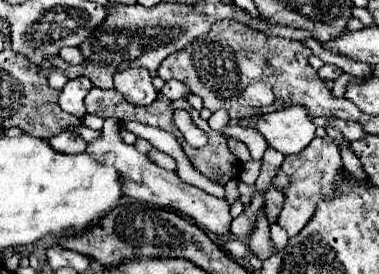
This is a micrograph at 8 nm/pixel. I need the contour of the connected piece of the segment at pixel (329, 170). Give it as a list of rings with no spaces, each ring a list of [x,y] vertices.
[[[315,137],[315,141],[309,147],[305,147],[301,153],[287,155],[281,169],[291,177],[291,185],[289,189],[285,189],[287,201],[277,217],[277,225],[281,225],[289,233],[289,237],[295,237],[313,217],[317,201],[323,201],[333,193],[335,175],[339,173],[339,149],[329,137],[325,139]]]

